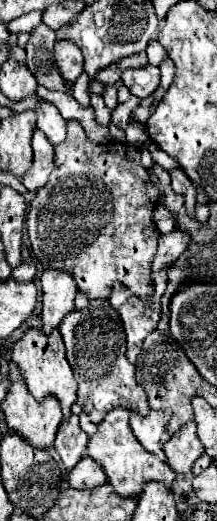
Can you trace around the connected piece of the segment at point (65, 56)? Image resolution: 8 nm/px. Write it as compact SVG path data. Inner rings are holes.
M57 40L53 54L55 54L55 62L57 62L61 74L65 74L69 84L73 84L77 80L77 76L83 72L81 50L69 40Z

